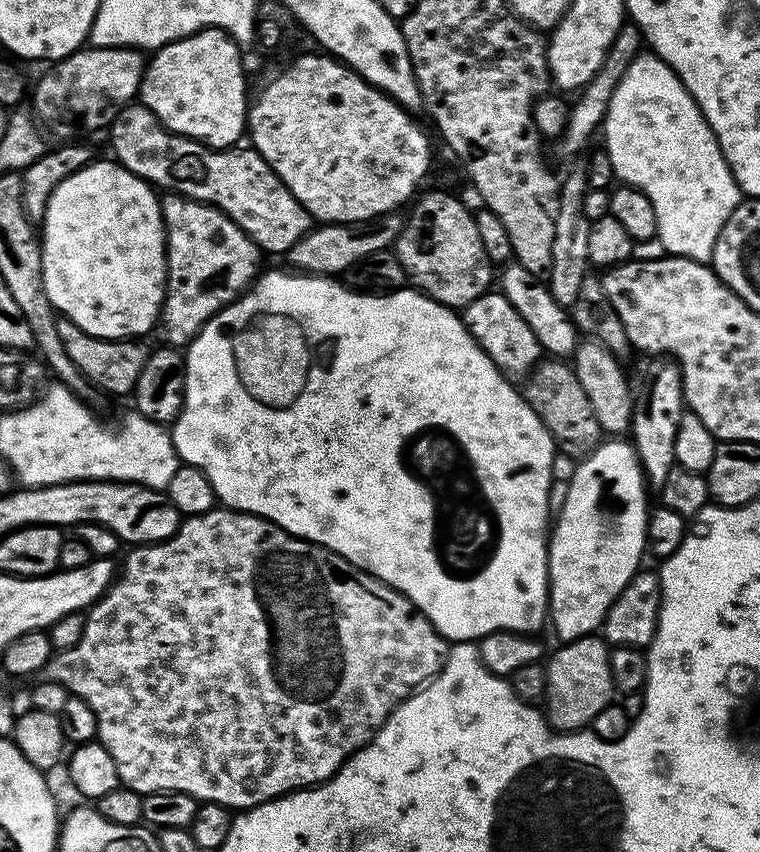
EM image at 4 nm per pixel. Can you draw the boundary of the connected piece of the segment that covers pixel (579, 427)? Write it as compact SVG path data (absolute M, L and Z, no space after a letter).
M544 358L541 364L534 365L528 381L522 384L522 395L526 403L538 414L538 418L552 435L561 453L583 458L602 442L600 423L598 418L594 418L590 398L586 398L586 390L582 390L578 374L574 374L572 365L567 359Z

